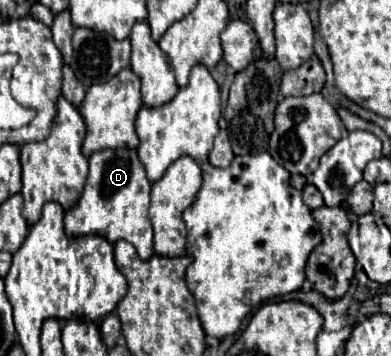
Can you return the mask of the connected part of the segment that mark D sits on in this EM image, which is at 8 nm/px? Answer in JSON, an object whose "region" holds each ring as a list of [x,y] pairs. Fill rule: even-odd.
{"region":[[[104,149],[94,153],[90,159],[90,173],[82,191],[80,201],[66,211],[64,231],[68,239],[84,235],[100,235],[108,243],[124,239],[134,245],[140,259],[146,261],[154,255],[152,249],[152,223],[148,219],[150,207],[150,183],[146,171],[134,149]]]}

